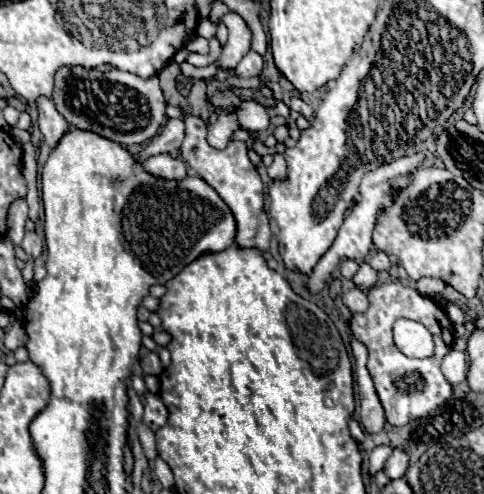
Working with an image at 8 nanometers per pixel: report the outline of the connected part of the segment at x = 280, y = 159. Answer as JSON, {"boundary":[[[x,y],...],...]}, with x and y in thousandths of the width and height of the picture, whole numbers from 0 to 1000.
{"boundary":[[[579,310],[566,314],[566,330],[554,338],[554,354],[558,354],[558,362],[587,362],[591,358],[591,322],[587,322],[587,314],[579,314]]]}

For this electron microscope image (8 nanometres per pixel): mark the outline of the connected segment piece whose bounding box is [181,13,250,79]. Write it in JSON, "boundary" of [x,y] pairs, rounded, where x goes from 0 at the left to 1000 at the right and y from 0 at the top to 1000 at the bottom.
{"boundary":[[[471,26],[459,34],[459,47],[471,55],[471,87],[459,99],[459,111],[417,136],[417,140],[397,140],[388,128],[374,128],[374,144],[405,156],[405,160],[446,160],[446,144],[467,144],[467,140],[483,140],[492,132],[492,123],[517,103],[517,59],[508,55],[504,38],[492,26]]]}

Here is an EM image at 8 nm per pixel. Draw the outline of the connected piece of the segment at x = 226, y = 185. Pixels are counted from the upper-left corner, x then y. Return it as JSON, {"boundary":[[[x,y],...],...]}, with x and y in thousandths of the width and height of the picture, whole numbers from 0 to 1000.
{"boundary":[[[380,225],[380,249],[384,249],[384,281],[376,289],[376,318],[380,326],[405,342],[405,350],[459,399],[459,407],[475,419],[483,443],[488,443],[488,496],[500,496],[500,484],[508,476],[525,480],[533,455],[554,451],[554,435],[545,427],[545,374],[529,346],[529,338],[517,330],[504,285],[475,285],[463,302],[442,302],[426,285],[426,261],[421,245],[409,233],[393,233]]]}

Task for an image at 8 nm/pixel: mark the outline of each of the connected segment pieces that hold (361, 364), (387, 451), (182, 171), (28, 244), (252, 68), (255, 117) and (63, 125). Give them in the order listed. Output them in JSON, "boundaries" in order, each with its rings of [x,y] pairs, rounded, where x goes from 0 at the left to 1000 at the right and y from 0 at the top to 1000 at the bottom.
{"boundaries":[[[[723,670],[723,702],[736,727],[736,759],[740,759],[740,787],[744,787],[744,856],[752,860],[752,868],[760,877],[785,877],[798,848],[793,848],[793,828],[785,820],[785,808],[777,800],[773,775],[764,767],[764,755],[756,747],[756,731],[760,731],[760,706],[752,702],[748,690],[740,690],[731,682],[731,674]]],[[[781,901],[769,917],[764,917],[764,957],[773,962],[777,953],[785,953],[798,937],[798,929],[810,921],[810,905],[806,901]]],[[[331,310],[331,314],[314,314],[306,318],[293,338],[302,346],[314,346],[314,354],[331,354],[339,362],[380,362],[384,358],[384,330],[372,318],[355,318],[347,310]]],[[[54,472],[50,476],[50,488],[45,488],[45,504],[54,508],[54,516],[70,516],[70,512],[79,512],[83,508],[83,500],[87,500],[87,484],[74,476],[74,472]]],[[[517,103],[500,123],[496,123],[496,156],[521,156],[537,152],[541,144],[541,115],[525,103]]],[[[500,204],[496,217],[488,221],[496,257],[508,265],[537,265],[558,253],[558,237],[545,225],[545,217],[529,204]]],[[[79,200],[79,249],[83,249],[83,265],[91,273],[91,285],[112,298],[124,285],[124,273],[132,273],[132,265],[140,261],[136,241],[116,225],[112,209],[103,200]]]]}

